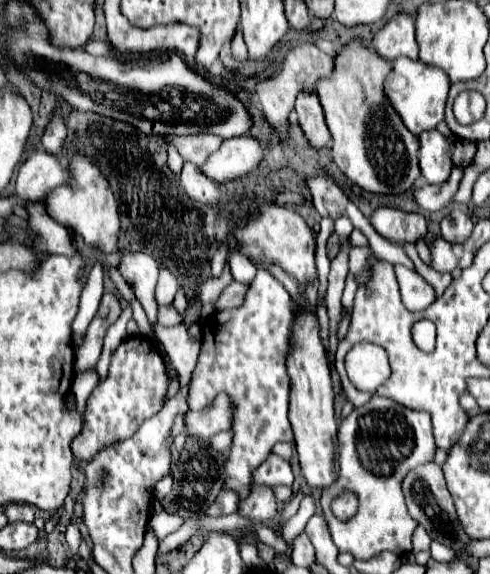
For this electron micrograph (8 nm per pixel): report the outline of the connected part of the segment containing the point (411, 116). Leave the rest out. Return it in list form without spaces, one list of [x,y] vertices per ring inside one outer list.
[[[408,57],[394,59],[392,61],[392,73],[384,81],[384,91],[390,99],[390,103],[400,113],[404,125],[414,135],[420,135],[422,131],[436,129],[436,125],[444,119],[448,89],[450,89],[450,79],[444,71],[440,71],[432,65],[424,65],[420,59],[412,61]]]

